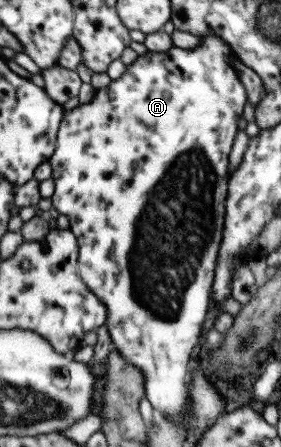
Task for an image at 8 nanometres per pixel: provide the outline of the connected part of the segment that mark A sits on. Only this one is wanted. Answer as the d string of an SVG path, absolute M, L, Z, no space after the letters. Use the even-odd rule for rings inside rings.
M205 34L204 36L200 36L200 40L201 42L199 42L199 45L194 46L191 49L173 46L164 52L152 52L147 50L144 54L141 54L141 56L137 56L129 65L126 65L125 70L120 77L111 80L108 83L108 86L94 89L92 98L87 103L78 104L76 107L72 108L72 110L64 110L64 113L62 113L62 119L59 123L59 130L56 133L53 154L47 159L47 163L51 166L51 176L49 178L51 178L54 183L54 193L50 196L51 206L59 214L64 214L64 216L68 217L69 225L67 229L75 236L78 246L78 260L76 263L78 276L88 287L88 290L90 290L92 294L95 294L96 298L100 299L100 302L104 303L105 324L108 329L110 340L112 344L114 344L114 348L117 350L119 356L121 356L128 364L133 364L136 368L141 370L141 374L143 374L145 397L154 409L155 414L162 415L164 418L169 418L171 421L174 421L179 425L183 425L183 420L187 417L187 410L189 409L189 406L187 406L189 403L187 402L189 369L187 367L190 364L187 364L186 362L192 362L196 357L192 349L196 346L198 334L200 334L200 328L202 328L202 322L204 322L204 314L206 314L206 310L208 310L208 294L211 293L210 285L213 277L213 268L215 267L216 258L218 258L218 248L221 242L221 232L225 217L224 201L227 194L228 176L230 174L227 167L228 156L232 148L232 142L234 142L234 136L236 136L236 132L238 132L238 119L242 117L242 107L247 101L243 84L239 81L238 75L233 67L233 62L237 58L235 58L235 54L233 54L231 48L221 40L221 38L215 36L215 34Z

